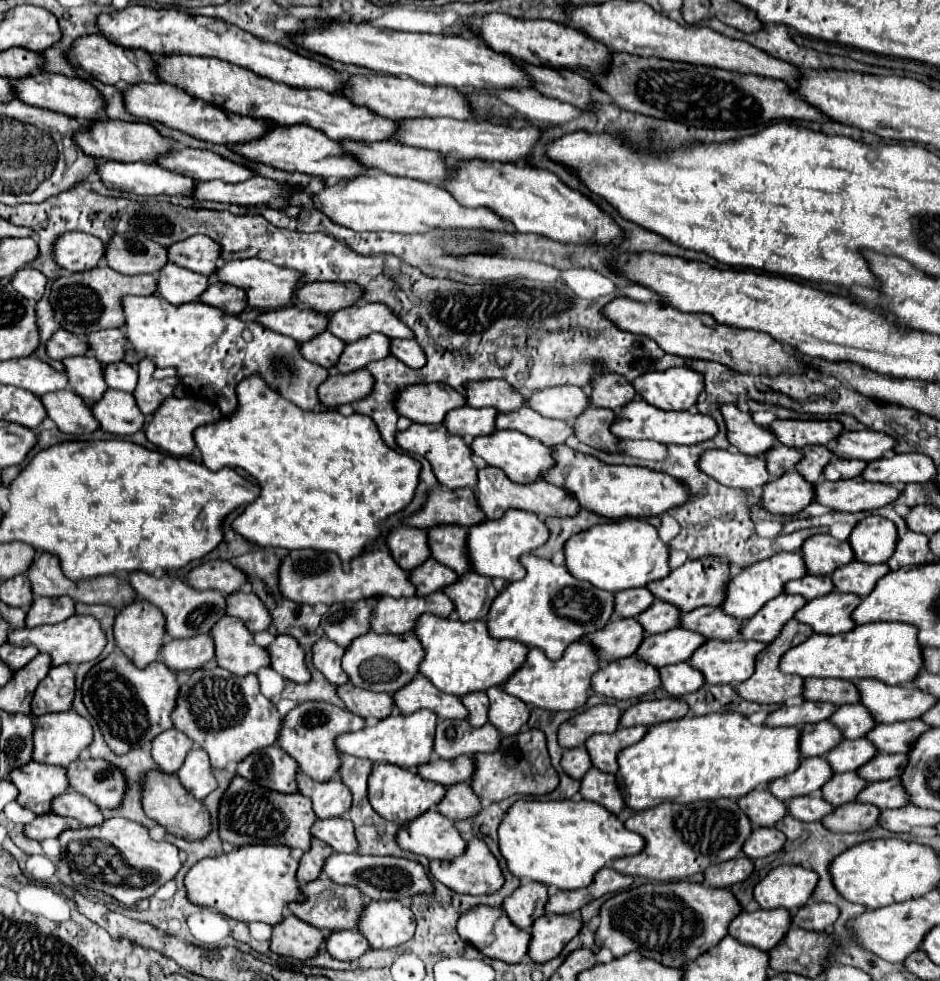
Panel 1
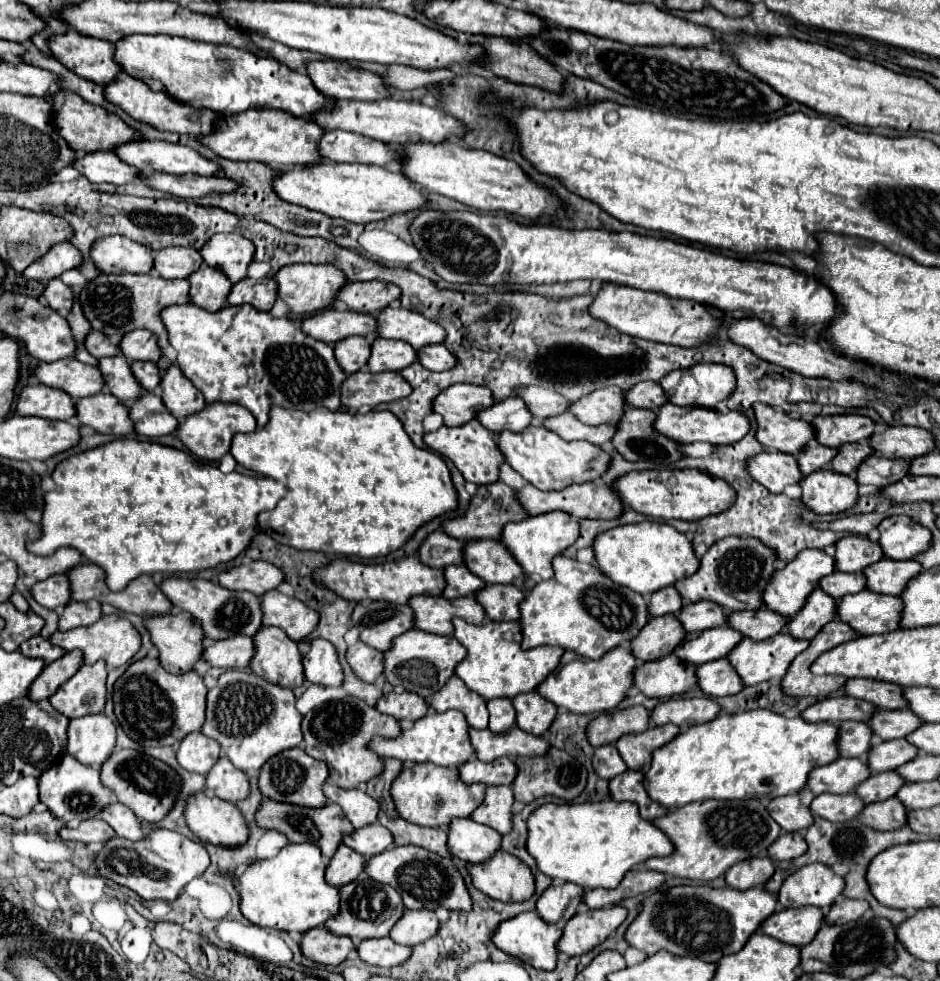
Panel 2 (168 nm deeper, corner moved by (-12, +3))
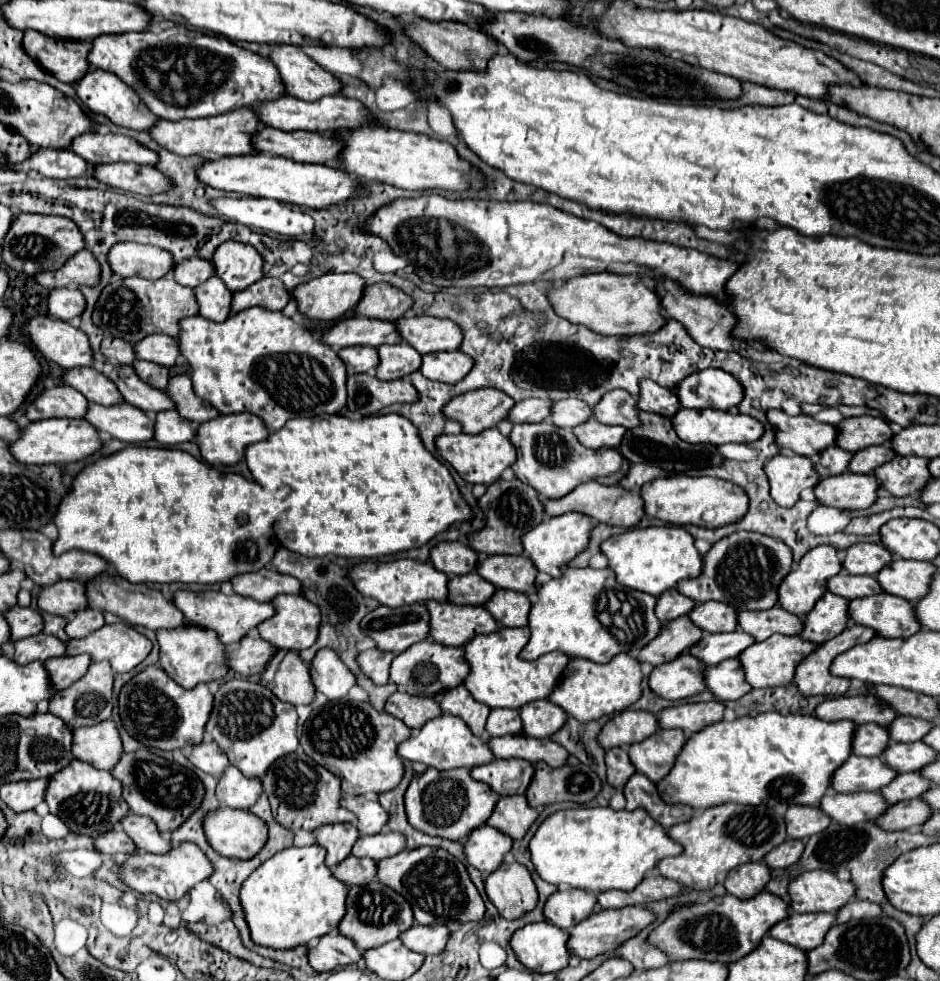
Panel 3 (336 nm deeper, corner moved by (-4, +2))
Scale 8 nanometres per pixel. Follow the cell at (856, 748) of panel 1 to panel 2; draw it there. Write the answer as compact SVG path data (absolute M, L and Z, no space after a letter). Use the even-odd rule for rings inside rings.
M896 739L896 741L882 741L878 745L872 745L866 753L866 763L872 773L880 771L892 771L904 761L910 761L916 757L918 749L910 745L906 739Z

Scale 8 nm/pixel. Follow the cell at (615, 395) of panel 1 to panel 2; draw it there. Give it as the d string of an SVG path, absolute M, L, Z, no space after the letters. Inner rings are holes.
M644 381L644 383L636 383L630 391L626 391L624 401L628 407L642 407L656 411L662 403L666 403L666 397L658 383Z

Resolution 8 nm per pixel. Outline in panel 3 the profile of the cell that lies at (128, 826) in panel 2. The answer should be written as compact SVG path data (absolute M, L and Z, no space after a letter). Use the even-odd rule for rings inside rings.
M128 814L128 818L124 818L124 822L120 822L120 824L130 834L130 838L134 838L136 846L140 846L142 852L166 854L172 850L172 842L160 834L160 830L152 818Z

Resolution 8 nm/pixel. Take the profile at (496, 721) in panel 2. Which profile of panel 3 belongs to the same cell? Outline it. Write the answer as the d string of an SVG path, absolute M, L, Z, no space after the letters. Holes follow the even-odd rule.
M492 710L486 732L490 736L506 736L506 734L522 734L522 718L518 710Z

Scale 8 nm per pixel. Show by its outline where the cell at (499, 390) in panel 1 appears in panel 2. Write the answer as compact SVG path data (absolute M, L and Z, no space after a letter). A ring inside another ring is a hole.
M526 385L514 391L520 399L524 399L524 403L528 405L528 411L538 419L546 419L552 417L556 413L562 413L568 409L568 399L558 395L556 391L544 389L544 387L536 387L536 385Z

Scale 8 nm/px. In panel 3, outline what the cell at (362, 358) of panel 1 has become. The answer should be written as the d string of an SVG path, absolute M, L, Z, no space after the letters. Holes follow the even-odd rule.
M402 342L396 346L380 346L380 366L376 368L376 376L380 380L398 380L406 378L408 374L420 370L422 356L412 350L410 344Z

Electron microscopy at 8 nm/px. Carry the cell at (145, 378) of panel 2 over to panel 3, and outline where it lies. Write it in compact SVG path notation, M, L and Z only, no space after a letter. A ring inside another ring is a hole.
M136 360L132 366L140 374L140 378L144 378L144 382L148 382L150 386L156 386L158 390L166 390L168 388L170 370L166 366L160 366L160 364L154 364L154 362L146 362L146 360Z

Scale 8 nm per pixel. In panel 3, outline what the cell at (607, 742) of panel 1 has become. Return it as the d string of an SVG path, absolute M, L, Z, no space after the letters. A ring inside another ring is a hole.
M658 730L652 738L632 744L628 756L636 766L636 772L646 774L652 782L660 782L674 766L676 756L686 744L682 730Z

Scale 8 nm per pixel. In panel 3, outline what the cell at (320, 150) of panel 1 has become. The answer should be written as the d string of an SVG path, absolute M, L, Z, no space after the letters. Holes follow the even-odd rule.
M236 108L226 114L210 116L210 118L196 118L196 120L176 120L156 122L148 134L160 146L168 148L174 154L190 156L190 154L210 154L210 156L238 156L254 152L250 138L258 128L258 118L250 108Z

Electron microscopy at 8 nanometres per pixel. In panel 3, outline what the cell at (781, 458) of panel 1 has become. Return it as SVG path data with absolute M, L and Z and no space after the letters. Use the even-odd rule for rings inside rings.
M836 444L830 446L828 450L824 450L820 454L820 460L816 462L816 470L820 474L820 478L828 478L828 476L836 476L848 470L848 464L852 460L852 452L838 448Z

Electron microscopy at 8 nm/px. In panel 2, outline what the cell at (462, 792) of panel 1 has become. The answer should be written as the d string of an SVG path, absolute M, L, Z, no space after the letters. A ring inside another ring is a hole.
M490 785L484 791L482 803L472 811L470 819L482 825L492 827L498 833L510 831L510 813L512 813L512 789L506 785Z

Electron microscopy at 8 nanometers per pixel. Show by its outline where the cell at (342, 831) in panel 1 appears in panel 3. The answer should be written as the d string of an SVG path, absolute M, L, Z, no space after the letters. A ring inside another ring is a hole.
M382 832L374 836L360 836L360 842L352 848L356 856L368 856L374 860L384 860L400 854L406 848L406 836L400 832Z

